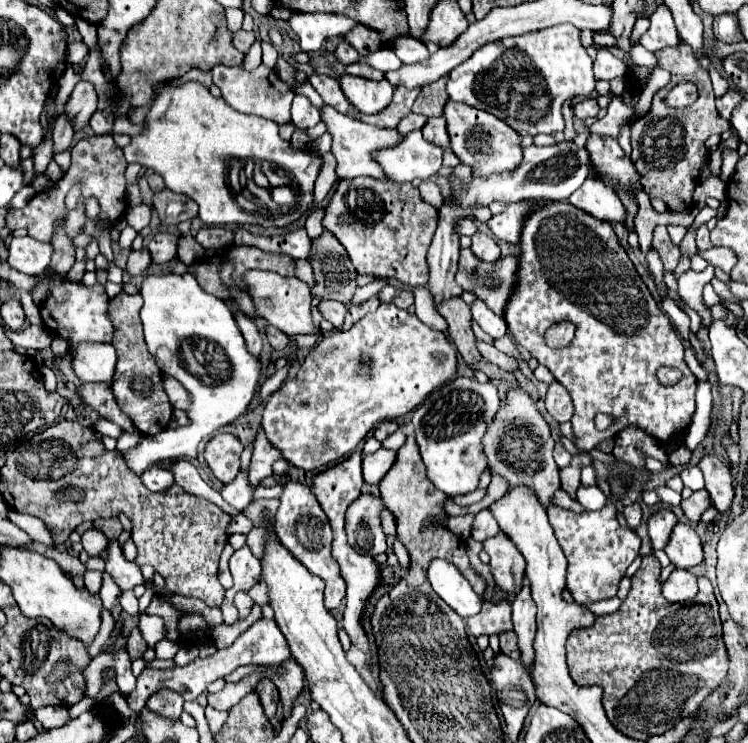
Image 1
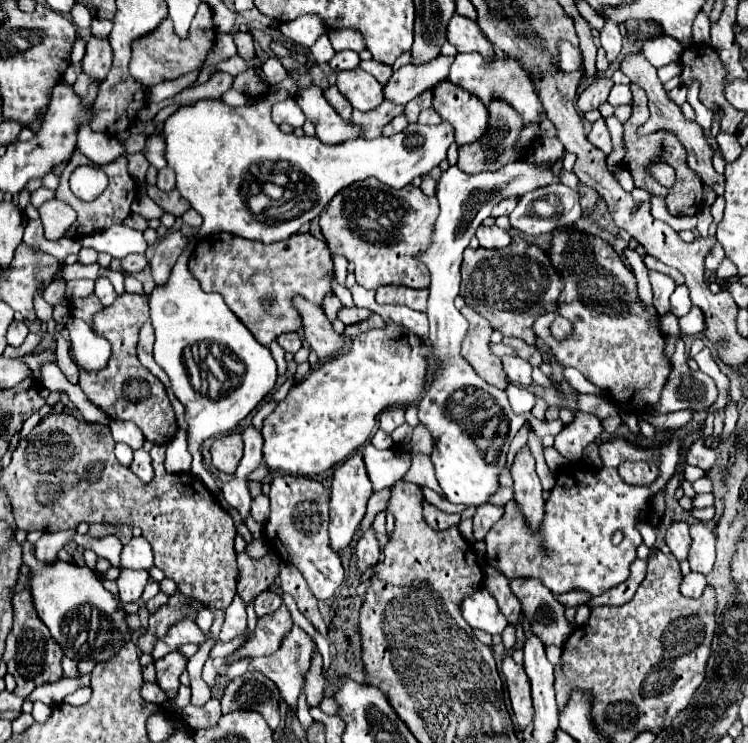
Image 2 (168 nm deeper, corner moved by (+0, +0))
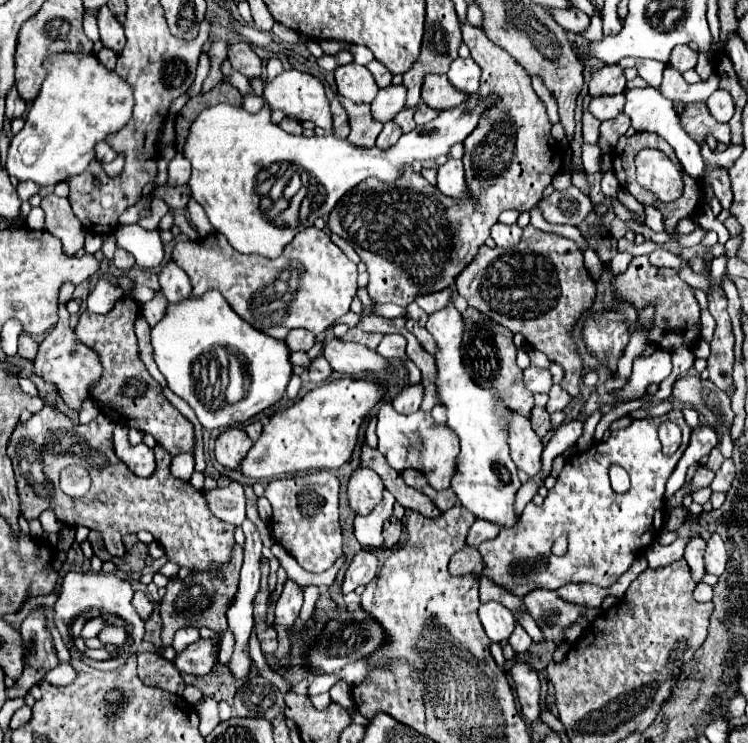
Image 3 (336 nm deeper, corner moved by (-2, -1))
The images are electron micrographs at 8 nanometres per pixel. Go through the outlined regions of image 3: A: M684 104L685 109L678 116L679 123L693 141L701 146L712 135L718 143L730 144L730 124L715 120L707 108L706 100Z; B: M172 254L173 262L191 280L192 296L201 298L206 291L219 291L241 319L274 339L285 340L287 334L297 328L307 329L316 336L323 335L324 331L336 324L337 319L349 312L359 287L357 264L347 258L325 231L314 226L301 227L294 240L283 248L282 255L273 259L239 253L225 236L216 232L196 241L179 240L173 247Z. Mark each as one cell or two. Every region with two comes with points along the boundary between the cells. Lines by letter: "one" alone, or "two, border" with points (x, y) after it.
A: one
B: one

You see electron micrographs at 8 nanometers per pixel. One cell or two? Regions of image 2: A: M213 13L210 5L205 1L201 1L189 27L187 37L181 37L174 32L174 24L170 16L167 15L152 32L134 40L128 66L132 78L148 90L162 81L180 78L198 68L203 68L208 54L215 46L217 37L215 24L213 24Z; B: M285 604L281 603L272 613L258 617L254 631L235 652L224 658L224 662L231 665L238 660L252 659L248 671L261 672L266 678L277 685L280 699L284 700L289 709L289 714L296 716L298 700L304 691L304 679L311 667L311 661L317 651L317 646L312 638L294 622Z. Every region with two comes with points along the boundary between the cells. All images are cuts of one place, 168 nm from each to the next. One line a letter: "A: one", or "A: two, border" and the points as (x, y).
A: one
B: two, border (293, 625), (289, 628), (275, 651), (252, 659)

